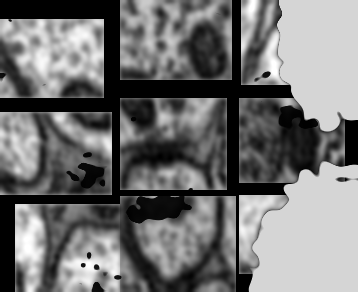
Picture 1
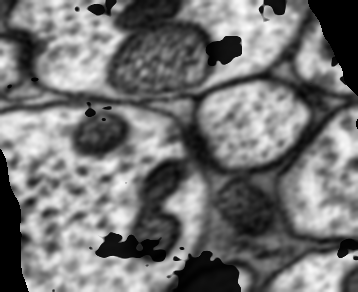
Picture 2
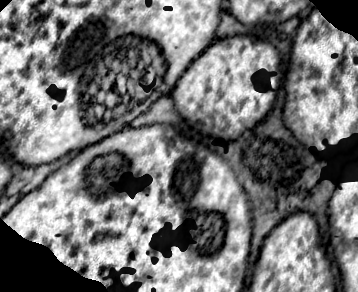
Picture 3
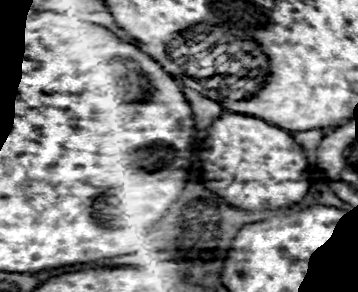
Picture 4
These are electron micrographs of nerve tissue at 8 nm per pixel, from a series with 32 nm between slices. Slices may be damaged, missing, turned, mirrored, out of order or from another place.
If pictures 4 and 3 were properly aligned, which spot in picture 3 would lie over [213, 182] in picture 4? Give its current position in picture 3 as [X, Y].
[233, 129]

